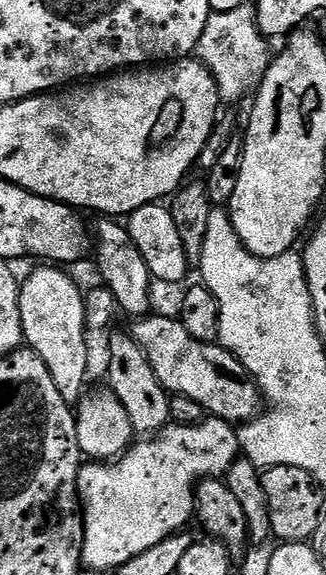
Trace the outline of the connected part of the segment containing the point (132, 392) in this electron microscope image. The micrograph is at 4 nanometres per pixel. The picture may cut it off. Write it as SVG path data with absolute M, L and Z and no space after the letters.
M116 330L112 334L109 348L110 364L105 379L117 401L125 405L125 413L129 413L129 425L133 425L136 436L150 437L156 431L162 431L171 423L171 395L161 385L161 381L157 381L157 373L153 373L149 357L145 357L135 338L126 330Z

